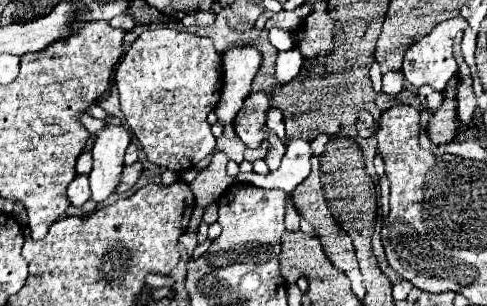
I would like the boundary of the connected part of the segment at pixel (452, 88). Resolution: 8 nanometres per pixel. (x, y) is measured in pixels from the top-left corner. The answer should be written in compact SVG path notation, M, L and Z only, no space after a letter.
M449 80L449 84L445 86L443 92L443 104L437 112L433 112L429 126L427 126L427 134L429 140L433 144L445 144L451 142L457 130L457 100L455 100L455 92L457 92L457 80Z

